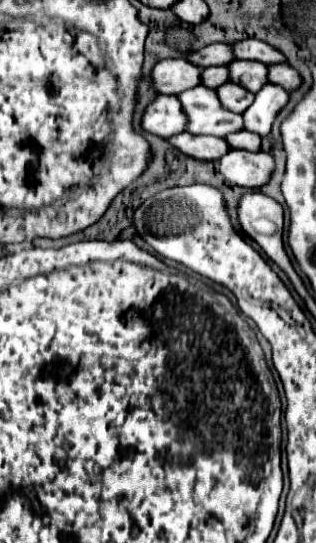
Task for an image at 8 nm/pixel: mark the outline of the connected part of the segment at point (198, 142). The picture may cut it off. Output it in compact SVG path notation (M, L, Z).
M181 133L169 139L175 147L179 147L179 151L195 157L195 159L211 159L217 161L221 159L225 153L231 151L231 145L225 139L219 137L197 137L191 133Z

